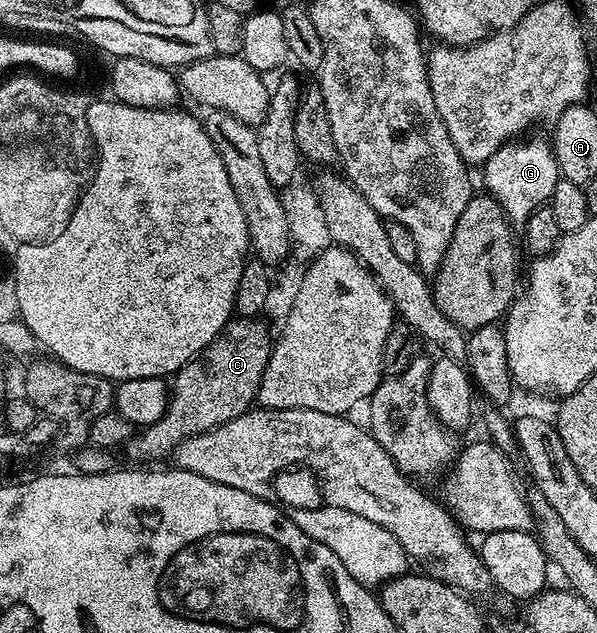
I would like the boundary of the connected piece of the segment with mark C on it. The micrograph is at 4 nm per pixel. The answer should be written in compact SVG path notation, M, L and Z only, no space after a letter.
M234 318L222 327L222 333L199 356L174 373L164 418L131 436L124 452L142 460L162 456L165 452L167 455L188 437L204 434L249 412L257 401L272 347L272 332L270 336L264 321L262 318Z

